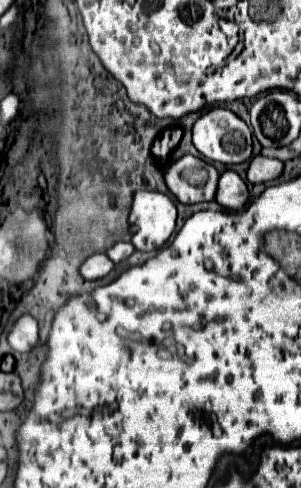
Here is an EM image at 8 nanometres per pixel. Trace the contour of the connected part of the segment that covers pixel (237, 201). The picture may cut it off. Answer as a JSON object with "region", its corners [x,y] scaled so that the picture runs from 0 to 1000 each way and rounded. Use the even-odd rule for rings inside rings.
{"region":[[[748,348],[728,361],[728,381],[721,381],[721,398],[714,410],[754,426],[754,430],[794,430],[814,422],[821,414],[821,377],[794,365],[787,352],[774,348]]]}

